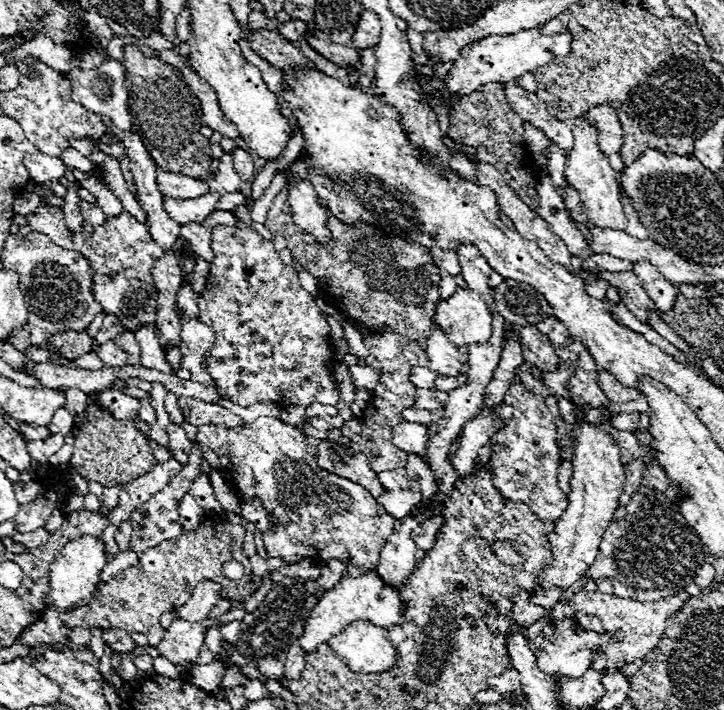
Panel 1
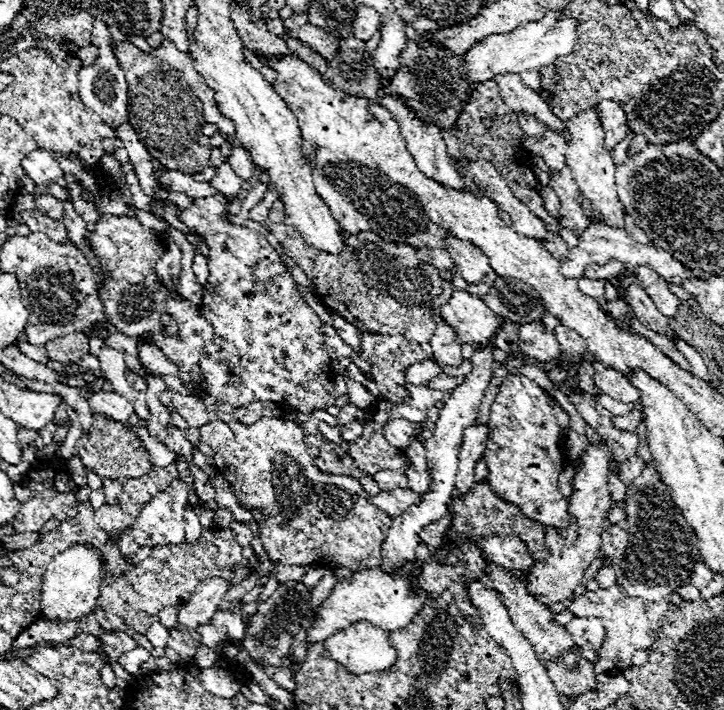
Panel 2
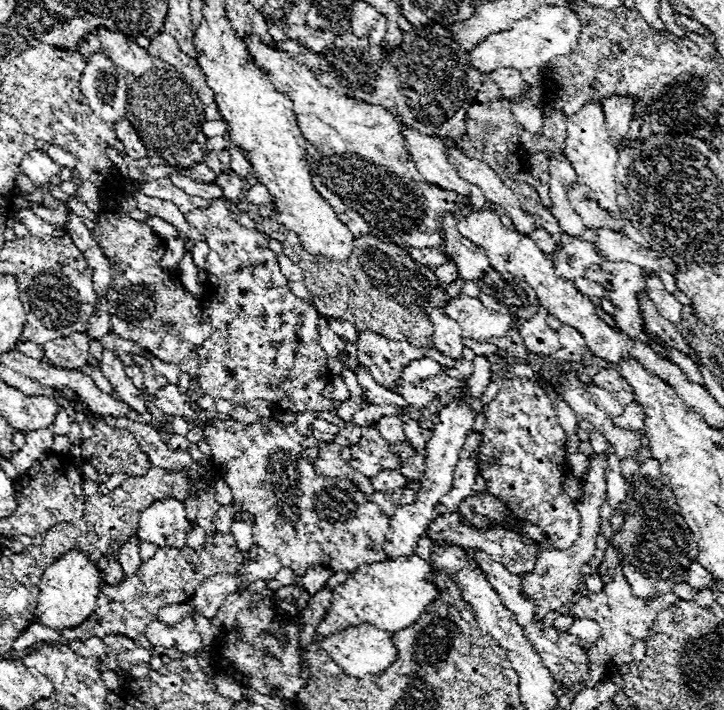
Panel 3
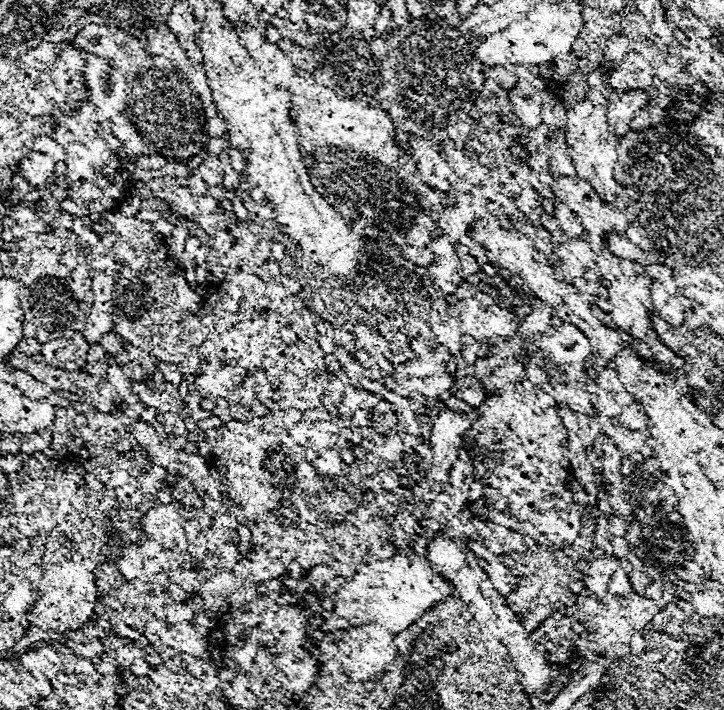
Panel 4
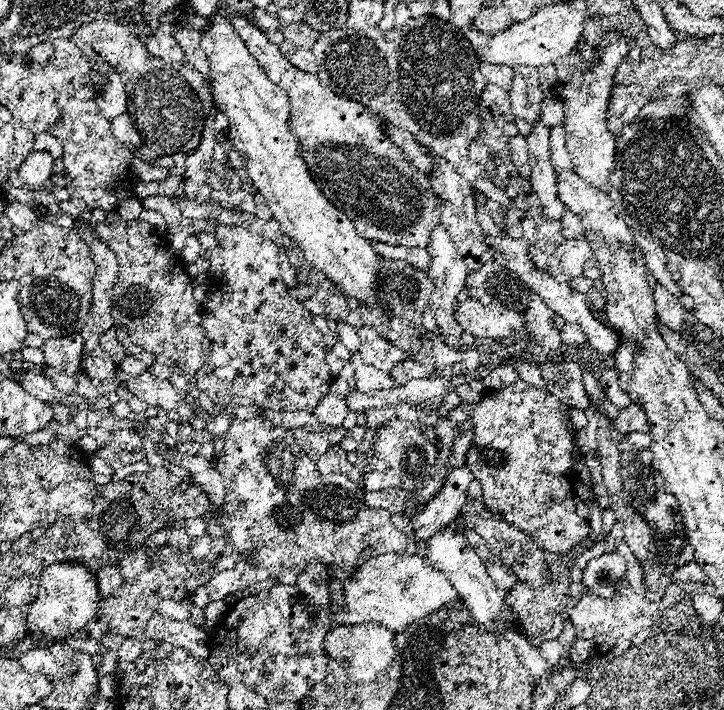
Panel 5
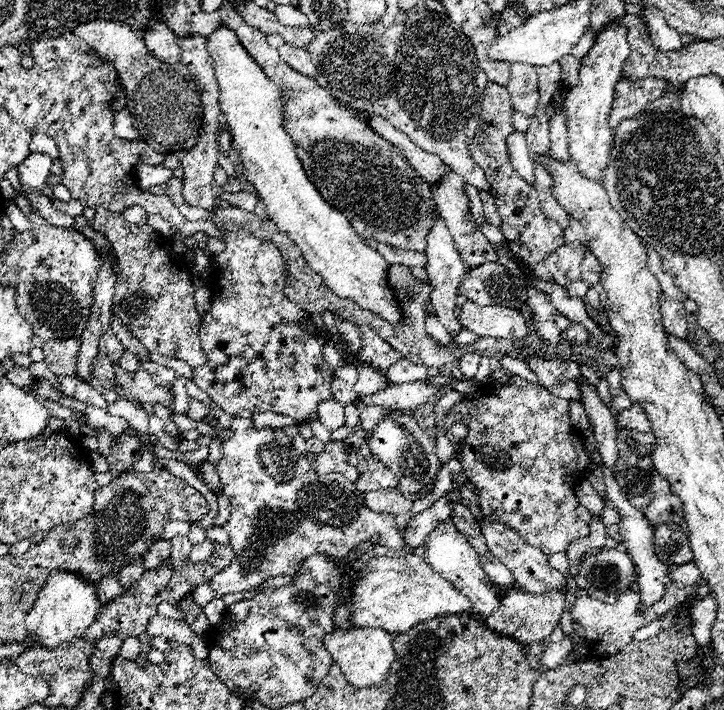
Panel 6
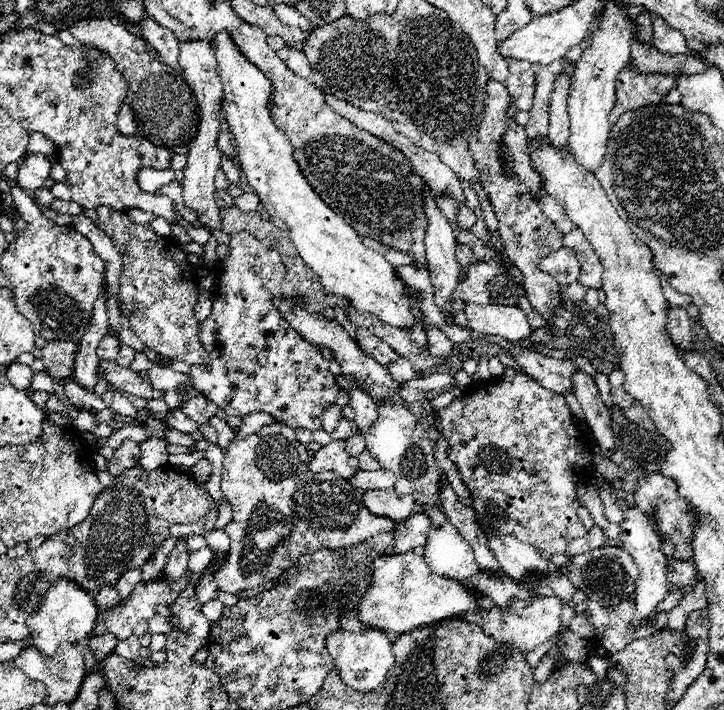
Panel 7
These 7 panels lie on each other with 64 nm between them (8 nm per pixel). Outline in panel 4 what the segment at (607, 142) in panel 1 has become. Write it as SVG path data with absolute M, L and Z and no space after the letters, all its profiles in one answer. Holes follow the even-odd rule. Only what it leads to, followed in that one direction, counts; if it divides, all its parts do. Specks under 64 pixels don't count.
M610 88L610 92L606 94L608 102L606 102L606 116L608 116L608 124L610 124L610 132L614 136L622 136L630 130L630 122L634 120L636 112L648 104L650 94L642 88L628 88L628 90L618 90L618 88Z

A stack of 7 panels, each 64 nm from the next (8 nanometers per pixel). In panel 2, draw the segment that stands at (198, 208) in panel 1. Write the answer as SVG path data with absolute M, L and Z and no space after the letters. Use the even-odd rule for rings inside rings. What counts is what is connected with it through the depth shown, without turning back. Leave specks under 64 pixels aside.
M220 192L212 198L196 198L196 202L180 214L180 220L186 226L196 228L210 248L210 276L202 292L200 316L210 320L216 334L214 342L206 344L200 360L200 370L204 376L200 386L206 394L222 402L230 402L232 406L248 406L254 400L270 400L276 402L280 410L298 410L302 414L312 414L314 410L334 406L336 396L324 390L330 382L330 356L324 350L324 334L320 328L322 320L296 292L296 282L284 270L278 252L268 244L268 240L254 230L232 224L226 214L226 198Z

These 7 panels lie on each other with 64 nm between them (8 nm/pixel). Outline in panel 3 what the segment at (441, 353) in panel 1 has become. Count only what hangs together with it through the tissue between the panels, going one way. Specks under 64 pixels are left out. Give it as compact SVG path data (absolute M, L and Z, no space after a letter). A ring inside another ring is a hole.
M438 306L434 308L434 312L430 312L430 320L434 324L434 346L436 350L440 350L444 356L448 358L462 358L462 334L460 334L460 328L458 328L458 322L452 320L450 316L444 314L444 308Z

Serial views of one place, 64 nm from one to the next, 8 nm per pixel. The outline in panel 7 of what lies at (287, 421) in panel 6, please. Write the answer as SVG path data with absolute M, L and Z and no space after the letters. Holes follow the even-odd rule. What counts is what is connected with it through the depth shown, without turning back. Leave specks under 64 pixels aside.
M252 412L252 414L244 416L242 422L244 422L242 428L236 430L236 436L238 436L238 438L244 438L244 436L248 436L248 434L256 434L256 432L258 432L262 426L266 426L266 424L274 424L272 416L268 416L268 414L264 414L264 412Z

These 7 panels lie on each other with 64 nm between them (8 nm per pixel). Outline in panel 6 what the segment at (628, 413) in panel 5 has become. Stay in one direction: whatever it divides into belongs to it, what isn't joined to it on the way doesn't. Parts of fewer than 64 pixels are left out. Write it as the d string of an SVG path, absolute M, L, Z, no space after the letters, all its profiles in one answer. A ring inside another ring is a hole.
M632 404L628 410L620 412L618 414L618 422L626 424L630 428L636 428L640 432L652 432L652 424L650 424L650 420L644 414L644 410L642 410L640 404Z

